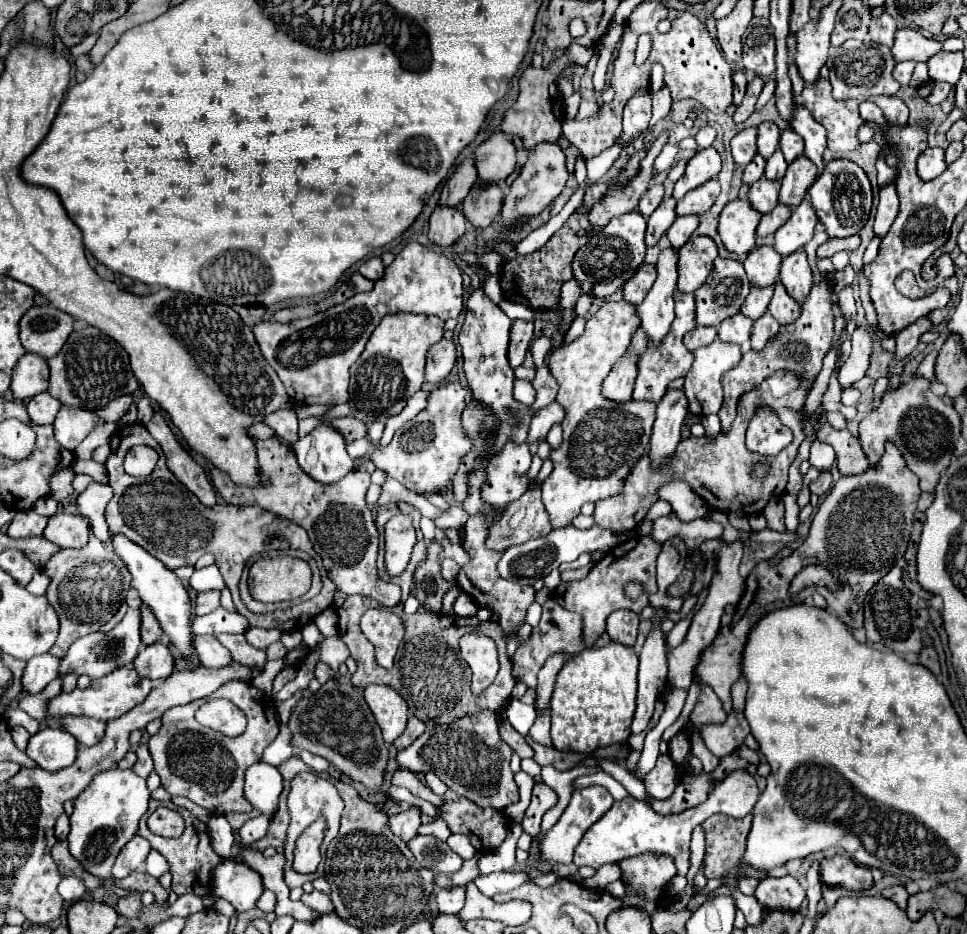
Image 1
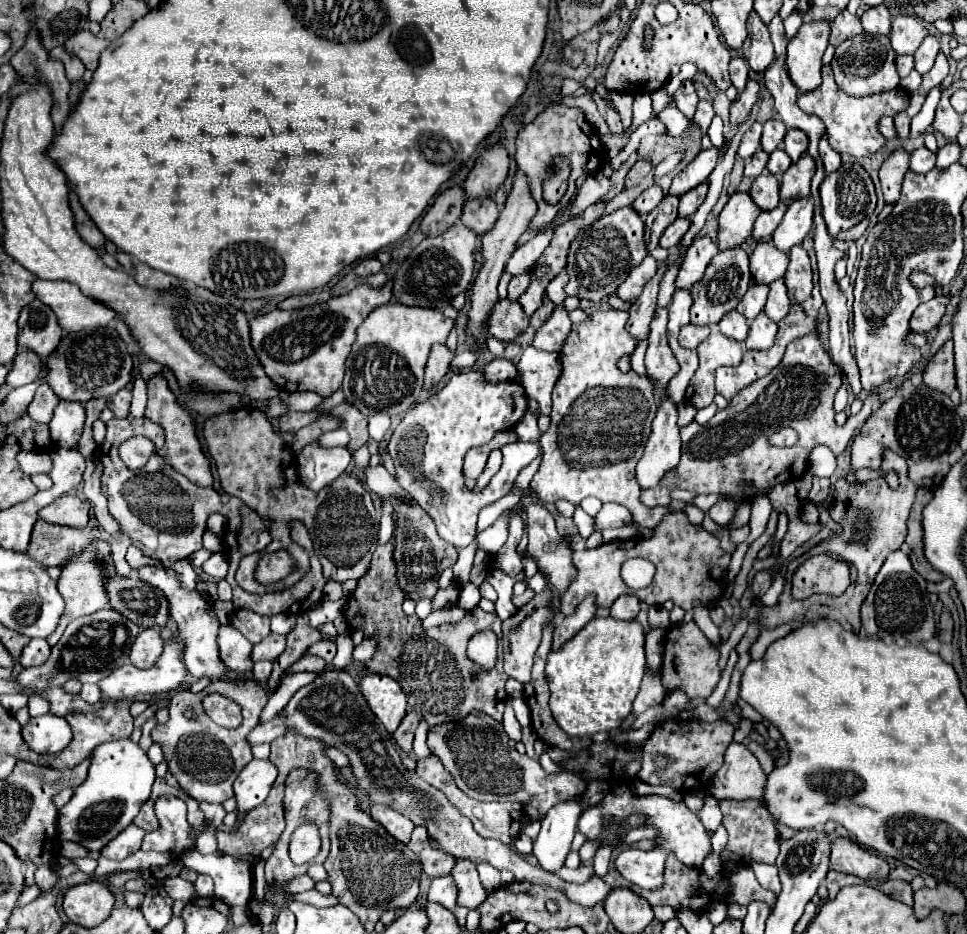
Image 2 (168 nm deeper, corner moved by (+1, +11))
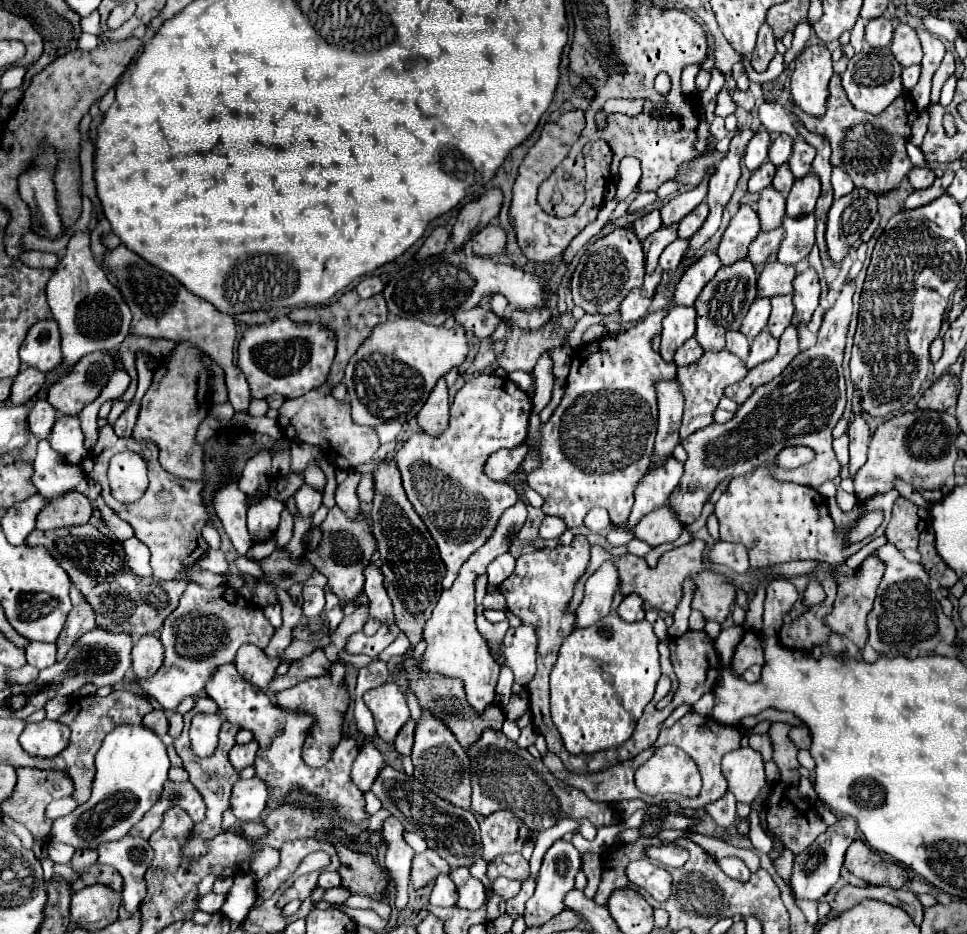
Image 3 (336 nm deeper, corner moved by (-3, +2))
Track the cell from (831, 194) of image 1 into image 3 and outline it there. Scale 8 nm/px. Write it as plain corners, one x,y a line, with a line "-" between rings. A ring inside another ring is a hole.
856,186
848,196
834,200
826,222
826,246
830,258
840,264
860,234
878,212
878,200
872,192

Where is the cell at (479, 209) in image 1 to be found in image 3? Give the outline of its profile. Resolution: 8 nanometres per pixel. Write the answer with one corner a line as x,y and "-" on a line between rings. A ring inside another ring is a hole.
488,224
484,230
476,232
470,240
472,252
480,256
494,256
504,246
506,246
506,232
496,224

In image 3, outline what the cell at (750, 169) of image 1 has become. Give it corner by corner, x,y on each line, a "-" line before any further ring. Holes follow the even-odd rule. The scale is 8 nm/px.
766,160
758,170
752,172
748,180
748,192
762,192
766,186
770,186
774,172
776,172
776,166
770,160

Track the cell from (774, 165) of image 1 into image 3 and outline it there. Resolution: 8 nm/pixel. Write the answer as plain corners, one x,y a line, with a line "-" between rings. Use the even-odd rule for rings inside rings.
786,162
786,164
778,166
772,186
774,186
776,190
780,190
784,196
788,196
788,192
790,192
790,188
792,188
792,184
794,184
794,174
790,172
790,166
788,166
788,162

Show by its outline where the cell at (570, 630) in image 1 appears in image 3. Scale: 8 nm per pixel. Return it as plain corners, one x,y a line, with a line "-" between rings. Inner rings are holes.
532,624
508,628
504,636
506,664
514,672
514,682
520,686
528,686
536,674
536,646
538,636

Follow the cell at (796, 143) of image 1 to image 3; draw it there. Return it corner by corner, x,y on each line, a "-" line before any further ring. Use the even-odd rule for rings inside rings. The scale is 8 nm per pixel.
800,138
794,140
794,148
792,148
792,156
790,156
788,164
790,164
792,174
796,178
802,178
802,176
806,176
810,172
810,164
814,160
814,154
816,152
814,152
814,148
808,142
804,142

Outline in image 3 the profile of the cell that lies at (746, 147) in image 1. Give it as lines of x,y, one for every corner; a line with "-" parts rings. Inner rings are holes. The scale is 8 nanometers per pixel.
760,128
746,146
746,156
744,156
746,168
756,170
760,164
764,164
768,158
768,148
770,148
770,134
764,128

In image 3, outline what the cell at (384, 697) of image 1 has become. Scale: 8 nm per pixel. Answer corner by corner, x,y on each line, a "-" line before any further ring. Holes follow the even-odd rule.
386,682
364,694
364,704
370,708
376,732
382,740
394,742
398,730
410,718
406,696
398,684

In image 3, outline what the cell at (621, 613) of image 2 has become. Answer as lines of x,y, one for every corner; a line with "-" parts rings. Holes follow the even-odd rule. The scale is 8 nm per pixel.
626,596
618,606
618,616
626,622
638,622
644,618
644,608
640,596

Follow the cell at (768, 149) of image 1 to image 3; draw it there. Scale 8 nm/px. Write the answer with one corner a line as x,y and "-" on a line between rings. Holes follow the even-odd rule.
780,134
780,136
770,144
770,154
768,154
768,158
770,158
770,162
772,162
774,166
780,166
780,164
784,164
784,162
790,158
790,154
792,154
792,138
790,138
788,134

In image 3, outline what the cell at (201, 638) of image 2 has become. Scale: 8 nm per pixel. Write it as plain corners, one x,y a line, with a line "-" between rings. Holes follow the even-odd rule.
232,662
218,666
216,674
212,674
210,678
212,680
206,682
204,690
220,706
222,716
198,713
192,718
189,737
192,750
198,756
210,756
214,752
218,745
220,724
222,724
222,720
230,720
230,722
242,726
242,729
251,731
253,739
258,740
260,752
258,752
256,762
254,762
256,764
256,774
260,778
264,778
264,782
270,788
272,798
276,798
276,800
284,798
284,796
288,796
290,790
308,790
308,792
316,794
316,796
324,798
328,804
334,804
342,818
350,818
354,822
362,822
368,816
366,810
364,810
364,794
350,780
350,766
352,766
352,760
358,754
356,742
352,738
342,740
334,748
332,758
328,762
328,768
302,766
300,748
304,744
308,728
312,726
312,718
310,716
306,716
306,714
290,714
290,712
274,706
270,698
262,690
252,686
248,680
244,680
236,672
-
304,716
308,718
308,726
306,728
304,728
-
300,718
302,718
302,722
300,722
-
334,780
338,780
338,782
334,782

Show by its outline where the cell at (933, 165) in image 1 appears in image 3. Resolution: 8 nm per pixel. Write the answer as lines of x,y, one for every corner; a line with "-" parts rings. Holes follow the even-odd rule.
914,166
912,170
910,170
910,174
908,174
908,180
910,180
910,184
912,184
912,188
914,190
920,190
920,188
928,188
932,182
934,182
934,172
932,170
928,170
928,168
918,168
918,166

